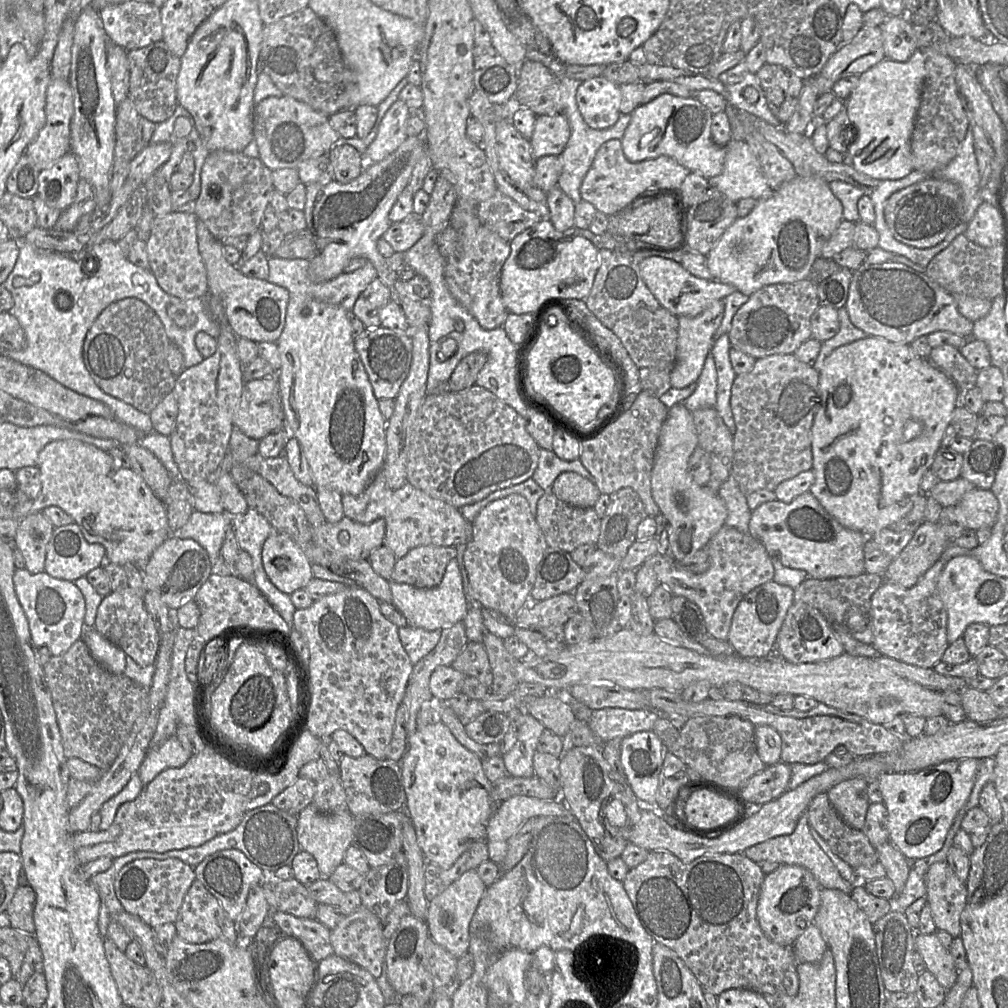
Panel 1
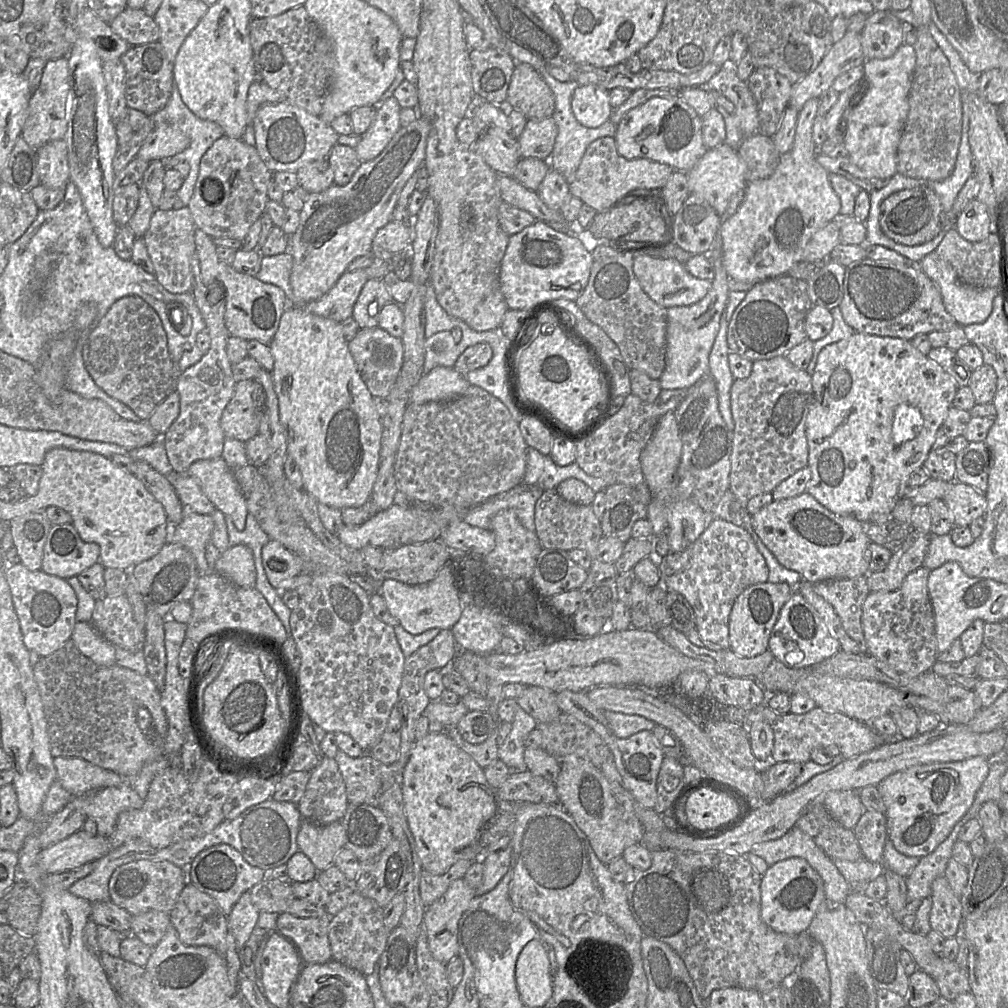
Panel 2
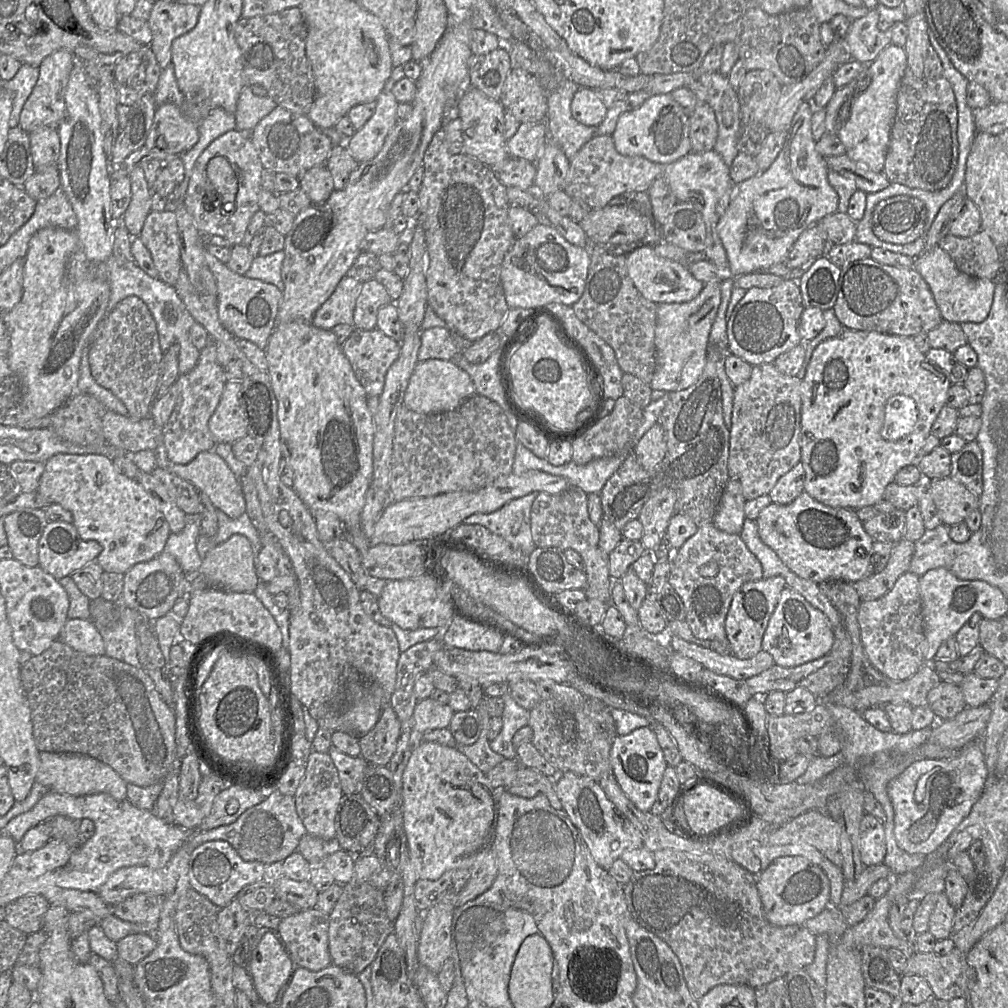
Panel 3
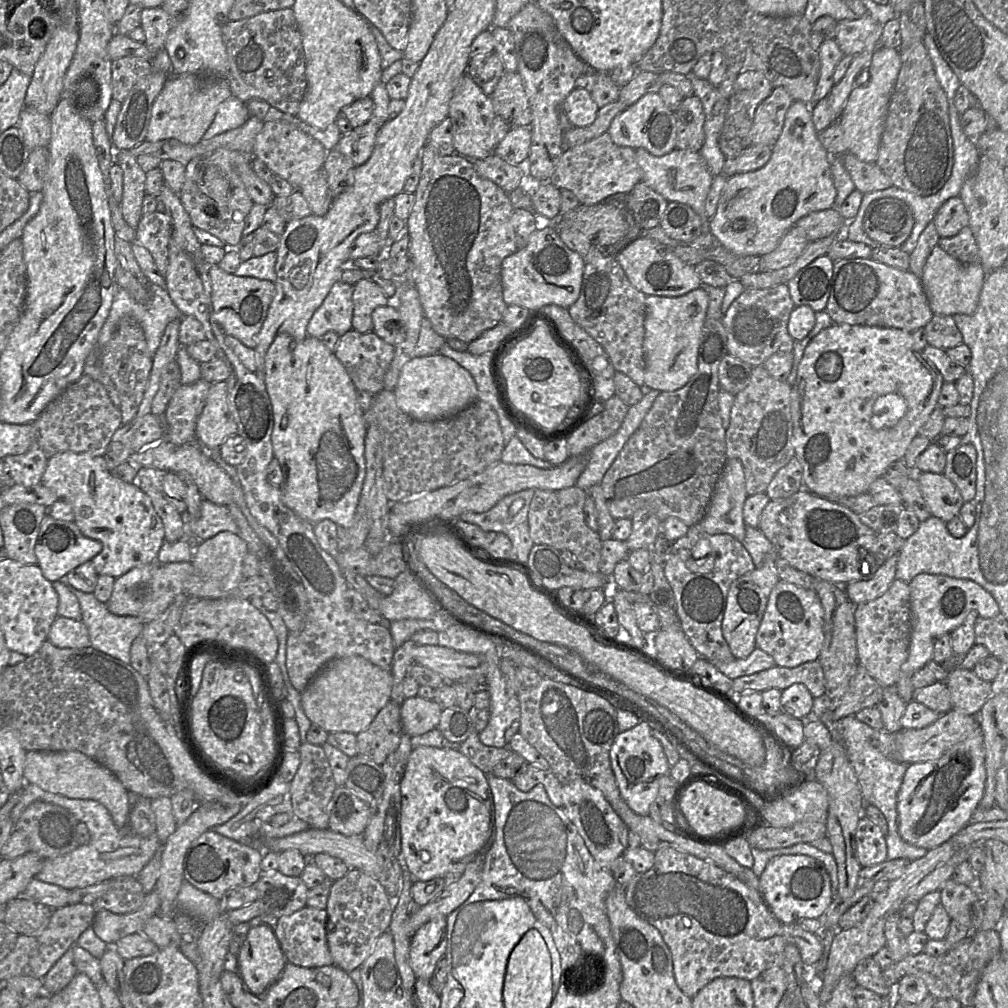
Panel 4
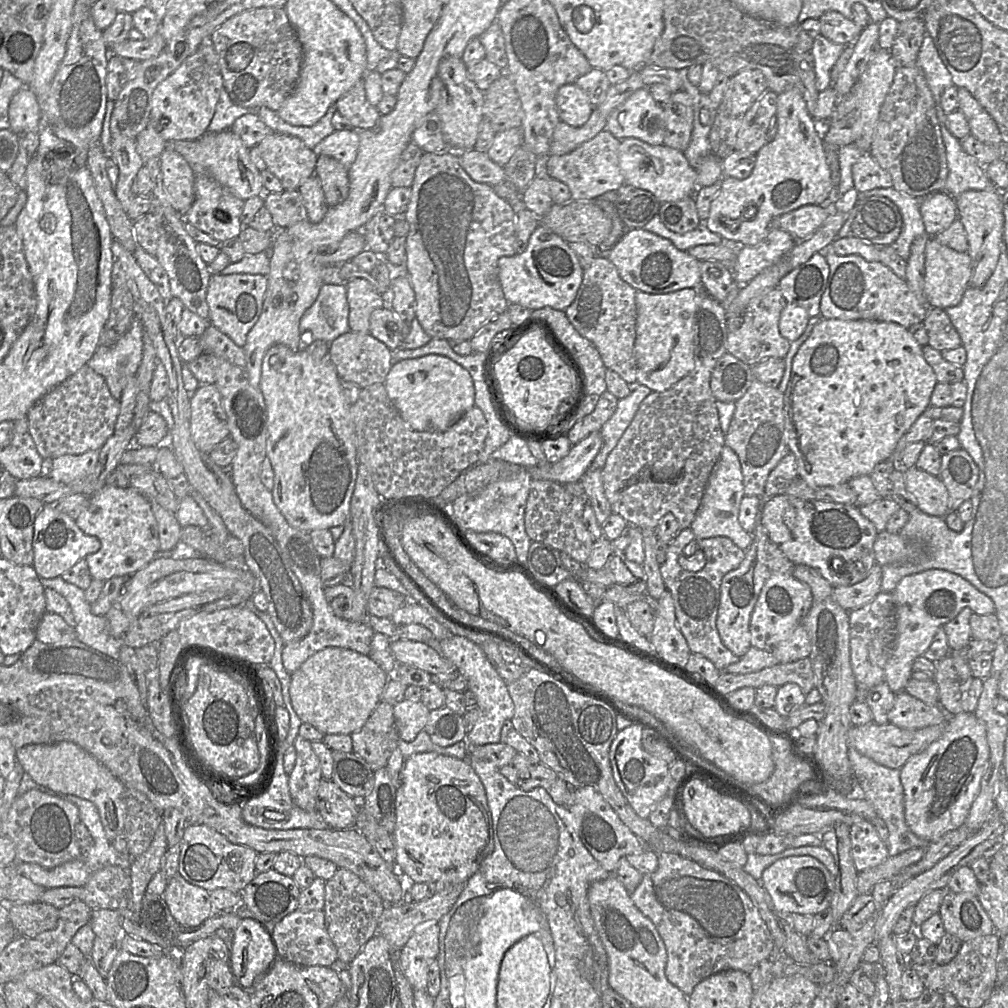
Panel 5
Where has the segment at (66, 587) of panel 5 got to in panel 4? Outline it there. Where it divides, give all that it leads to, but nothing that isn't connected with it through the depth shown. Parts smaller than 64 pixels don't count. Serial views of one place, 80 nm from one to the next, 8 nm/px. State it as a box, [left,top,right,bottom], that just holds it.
[70,588,146,664]

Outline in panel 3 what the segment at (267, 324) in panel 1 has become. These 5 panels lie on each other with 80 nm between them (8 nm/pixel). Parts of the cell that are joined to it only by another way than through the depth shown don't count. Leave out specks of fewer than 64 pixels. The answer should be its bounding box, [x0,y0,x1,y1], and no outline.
[204,249,282,349]

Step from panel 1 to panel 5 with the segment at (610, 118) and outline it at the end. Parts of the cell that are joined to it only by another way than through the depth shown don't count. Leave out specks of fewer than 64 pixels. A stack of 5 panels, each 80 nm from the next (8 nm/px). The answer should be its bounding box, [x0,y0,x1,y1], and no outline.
[556,83,595,127]

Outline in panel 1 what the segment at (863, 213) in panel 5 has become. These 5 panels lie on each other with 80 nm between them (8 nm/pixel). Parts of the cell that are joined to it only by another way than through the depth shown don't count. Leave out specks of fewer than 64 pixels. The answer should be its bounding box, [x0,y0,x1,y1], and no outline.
[884,177,967,249]

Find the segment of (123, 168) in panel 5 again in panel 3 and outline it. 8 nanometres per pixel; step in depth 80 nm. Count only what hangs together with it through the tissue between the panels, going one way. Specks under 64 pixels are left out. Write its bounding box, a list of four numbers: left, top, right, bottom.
[121,167,152,238]

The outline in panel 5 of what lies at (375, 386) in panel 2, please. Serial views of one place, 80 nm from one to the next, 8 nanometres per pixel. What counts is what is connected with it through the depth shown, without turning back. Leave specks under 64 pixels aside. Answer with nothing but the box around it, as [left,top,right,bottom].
[329,331,392,387]

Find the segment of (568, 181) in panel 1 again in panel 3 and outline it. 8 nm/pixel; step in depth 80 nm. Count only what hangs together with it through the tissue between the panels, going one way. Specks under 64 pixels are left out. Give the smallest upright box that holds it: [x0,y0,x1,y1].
[546,80,597,160]

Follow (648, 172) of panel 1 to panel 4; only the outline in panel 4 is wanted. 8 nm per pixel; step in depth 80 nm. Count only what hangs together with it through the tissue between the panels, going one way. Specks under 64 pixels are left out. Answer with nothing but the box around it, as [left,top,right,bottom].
[549,132,642,205]

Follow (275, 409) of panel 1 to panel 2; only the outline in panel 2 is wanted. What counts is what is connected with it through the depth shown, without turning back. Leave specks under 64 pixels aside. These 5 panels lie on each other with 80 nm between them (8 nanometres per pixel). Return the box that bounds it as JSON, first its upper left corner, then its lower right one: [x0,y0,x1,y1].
[220,381,258,441]

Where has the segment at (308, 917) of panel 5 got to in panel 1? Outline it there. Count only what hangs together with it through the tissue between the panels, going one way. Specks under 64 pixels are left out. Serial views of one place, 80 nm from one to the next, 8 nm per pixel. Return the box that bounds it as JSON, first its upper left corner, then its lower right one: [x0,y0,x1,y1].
[273,911,334,962]

